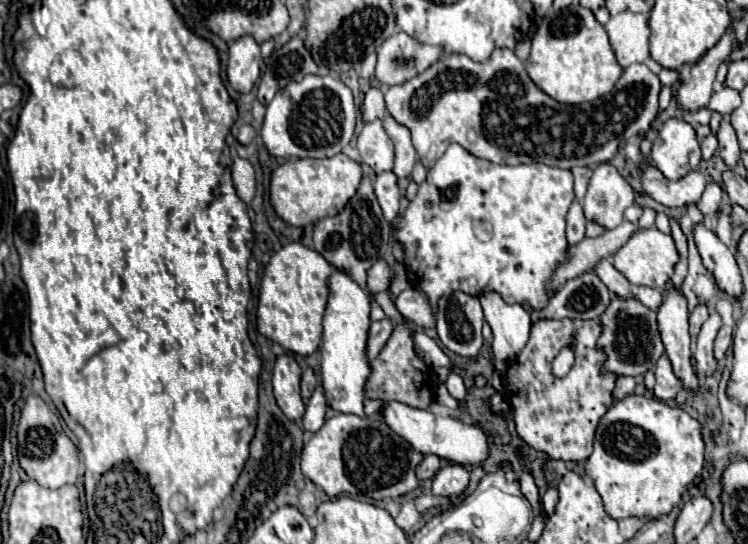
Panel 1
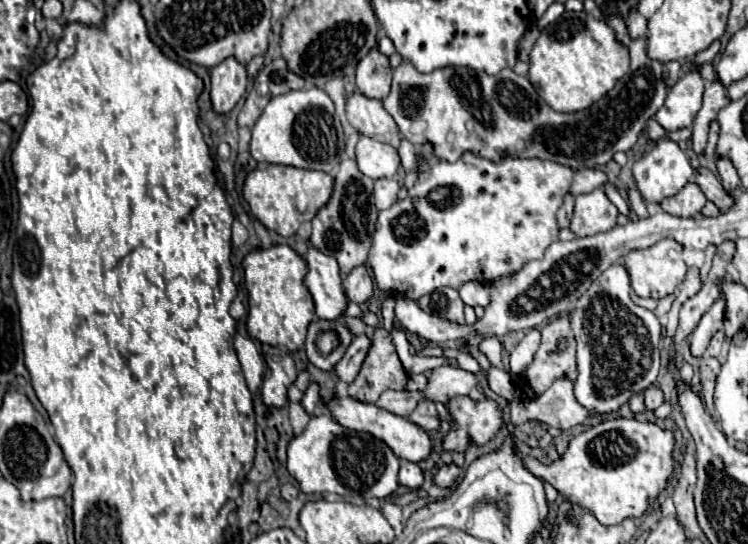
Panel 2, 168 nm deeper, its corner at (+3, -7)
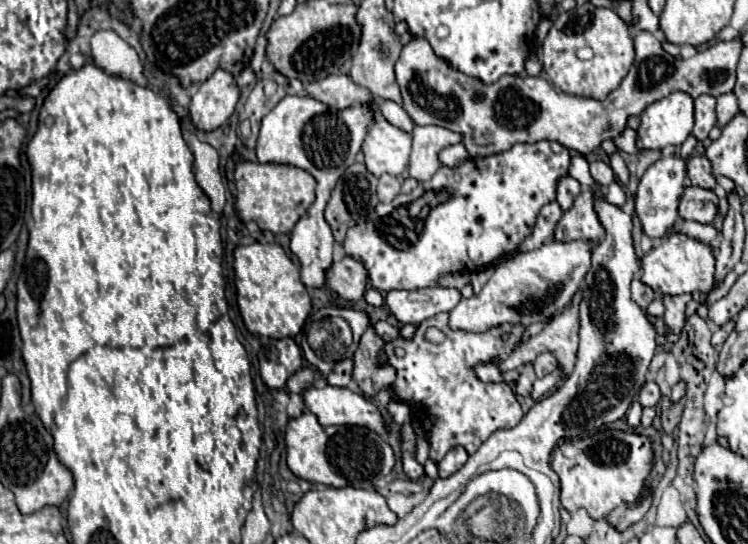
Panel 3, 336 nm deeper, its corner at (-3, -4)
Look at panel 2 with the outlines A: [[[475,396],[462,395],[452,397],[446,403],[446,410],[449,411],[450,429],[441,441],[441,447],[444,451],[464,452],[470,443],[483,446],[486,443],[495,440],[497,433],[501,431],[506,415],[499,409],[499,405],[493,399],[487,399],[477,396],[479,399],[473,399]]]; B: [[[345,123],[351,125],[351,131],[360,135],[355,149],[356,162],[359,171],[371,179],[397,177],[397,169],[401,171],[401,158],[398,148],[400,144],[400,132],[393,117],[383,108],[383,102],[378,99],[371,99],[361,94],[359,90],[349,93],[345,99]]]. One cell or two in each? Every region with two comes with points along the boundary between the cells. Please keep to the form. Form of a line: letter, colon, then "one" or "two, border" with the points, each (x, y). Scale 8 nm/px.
A: one
B: two, border (360, 136), (371, 136), (397, 148)

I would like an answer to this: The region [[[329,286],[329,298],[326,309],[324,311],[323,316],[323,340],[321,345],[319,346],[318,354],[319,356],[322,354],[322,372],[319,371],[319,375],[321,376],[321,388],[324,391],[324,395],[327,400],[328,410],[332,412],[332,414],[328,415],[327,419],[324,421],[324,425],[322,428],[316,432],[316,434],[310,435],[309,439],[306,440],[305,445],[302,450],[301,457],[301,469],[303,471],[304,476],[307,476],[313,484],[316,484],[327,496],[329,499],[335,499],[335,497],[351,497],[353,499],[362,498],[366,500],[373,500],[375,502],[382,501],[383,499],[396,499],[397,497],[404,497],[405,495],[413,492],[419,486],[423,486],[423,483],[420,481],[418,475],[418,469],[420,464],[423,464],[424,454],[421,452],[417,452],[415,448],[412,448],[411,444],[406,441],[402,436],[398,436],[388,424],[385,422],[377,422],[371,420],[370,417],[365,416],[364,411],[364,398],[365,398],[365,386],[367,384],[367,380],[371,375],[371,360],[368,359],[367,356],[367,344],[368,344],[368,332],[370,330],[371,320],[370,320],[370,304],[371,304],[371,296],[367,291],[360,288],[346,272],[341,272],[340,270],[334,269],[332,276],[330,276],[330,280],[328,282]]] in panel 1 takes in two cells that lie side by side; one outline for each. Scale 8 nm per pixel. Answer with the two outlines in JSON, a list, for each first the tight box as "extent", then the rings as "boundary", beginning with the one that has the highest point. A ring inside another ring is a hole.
[{"extent":[318,269,371,417],"boundary":[[[334,269],[328,282],[329,298],[323,316],[323,340],[318,354],[322,354],[321,388],[332,414],[354,414],[365,417],[365,386],[371,375],[371,360],[367,356],[370,330],[371,296],[360,288],[346,272]]]},{"extent":[301,414,424,502],"boundary":[[[330,414],[322,428],[316,434],[310,435],[302,450],[301,469],[313,484],[316,484],[329,499],[335,497],[362,498],[375,502],[383,499],[396,499],[413,492],[423,486],[418,475],[420,464],[423,464],[424,454],[417,452],[402,436],[398,436],[385,422],[371,420],[370,417],[354,414]]]}]

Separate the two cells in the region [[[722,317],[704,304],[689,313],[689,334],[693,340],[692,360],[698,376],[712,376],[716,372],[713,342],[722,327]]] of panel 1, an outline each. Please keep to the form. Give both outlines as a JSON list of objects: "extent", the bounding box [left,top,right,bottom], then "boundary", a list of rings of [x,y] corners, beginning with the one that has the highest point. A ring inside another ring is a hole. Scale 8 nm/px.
[{"extent":[689,304,712,340],"boundary":[[[704,304],[697,306],[693,312],[689,313],[689,334],[692,340],[698,337],[698,333],[702,328],[702,325],[709,318],[709,312],[712,309],[706,307]]]},{"extent":[692,309,722,376],"boundary":[[[712,309],[709,318],[704,322],[698,337],[693,340],[692,360],[698,376],[712,376],[716,372],[716,357],[714,357],[713,342],[722,327],[722,317]]]}]

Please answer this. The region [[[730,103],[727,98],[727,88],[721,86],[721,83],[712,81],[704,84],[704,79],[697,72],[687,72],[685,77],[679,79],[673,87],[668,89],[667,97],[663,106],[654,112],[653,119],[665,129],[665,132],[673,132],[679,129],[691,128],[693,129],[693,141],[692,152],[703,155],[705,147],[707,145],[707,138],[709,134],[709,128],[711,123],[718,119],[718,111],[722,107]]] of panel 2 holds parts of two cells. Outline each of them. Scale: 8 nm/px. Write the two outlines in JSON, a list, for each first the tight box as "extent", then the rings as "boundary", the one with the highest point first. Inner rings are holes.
[{"extent":[653,72,704,132],"boundary":[[[687,72],[673,87],[668,89],[663,106],[654,112],[653,119],[665,129],[673,132],[691,128],[694,116],[701,109],[704,79],[697,72]]]},{"extent":[690,81,730,156],"boundary":[[[712,81],[704,84],[701,109],[693,120],[693,137],[690,139],[693,141],[693,148],[690,151],[695,152],[698,156],[703,155],[710,125],[715,119],[718,119],[718,111],[722,107],[726,107],[728,103],[730,102],[727,98],[727,88],[721,86],[721,83]]]}]

